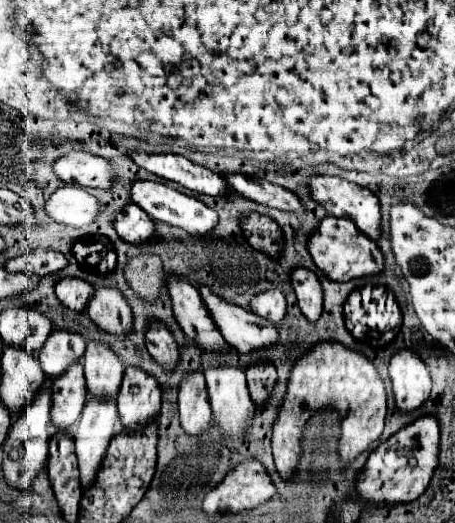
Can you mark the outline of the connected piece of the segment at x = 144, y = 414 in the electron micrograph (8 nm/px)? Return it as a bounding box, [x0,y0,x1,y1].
[116,367,160,431]

